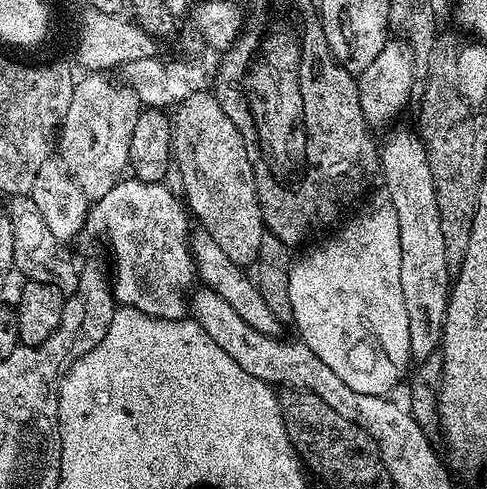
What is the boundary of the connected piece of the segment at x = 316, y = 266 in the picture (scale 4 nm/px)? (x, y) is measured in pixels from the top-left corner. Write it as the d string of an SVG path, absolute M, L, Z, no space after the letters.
M373 192L359 206L360 213L354 214L344 229L337 228L337 233L325 245L310 250L293 264L290 307L294 307L292 319L294 329L300 332L297 333L299 340L310 347L346 387L354 387L354 391L362 391L362 395L383 397L391 394L400 380L400 384L405 380L412 352L410 323L402 300L398 211L394 211L388 192L379 192Z

